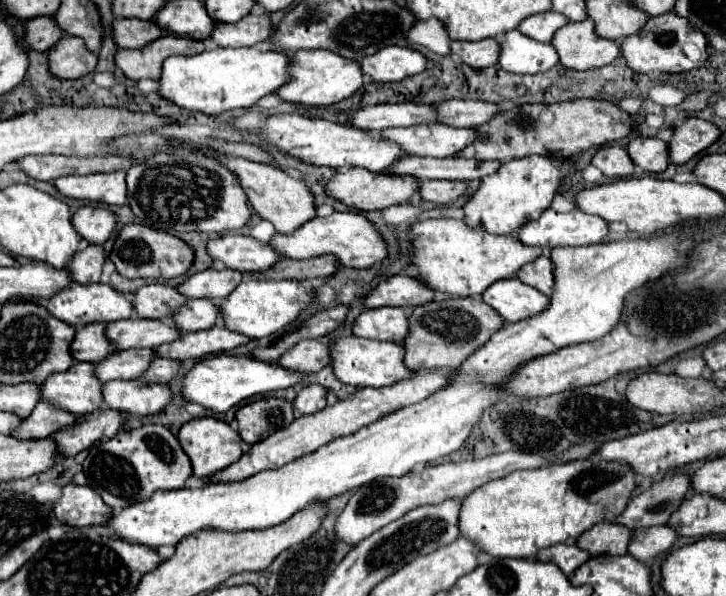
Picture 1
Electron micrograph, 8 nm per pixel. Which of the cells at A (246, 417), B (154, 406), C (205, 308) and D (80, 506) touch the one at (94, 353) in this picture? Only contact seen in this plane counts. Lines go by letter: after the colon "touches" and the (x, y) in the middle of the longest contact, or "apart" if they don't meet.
A: apart
B: apart
C: apart
D: apart

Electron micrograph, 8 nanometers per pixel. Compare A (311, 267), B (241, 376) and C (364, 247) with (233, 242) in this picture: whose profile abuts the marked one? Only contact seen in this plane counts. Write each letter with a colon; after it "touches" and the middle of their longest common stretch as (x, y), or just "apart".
A: touches (270, 266)
B: apart
C: touches (274, 250)

